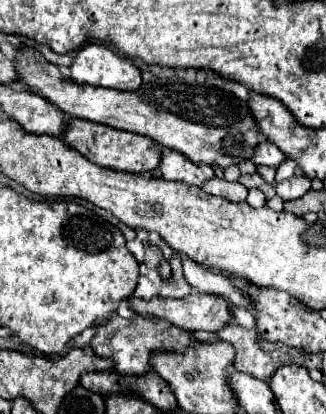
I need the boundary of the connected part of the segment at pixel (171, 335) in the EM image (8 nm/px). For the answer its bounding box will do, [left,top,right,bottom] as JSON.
[91,316,199,376]

